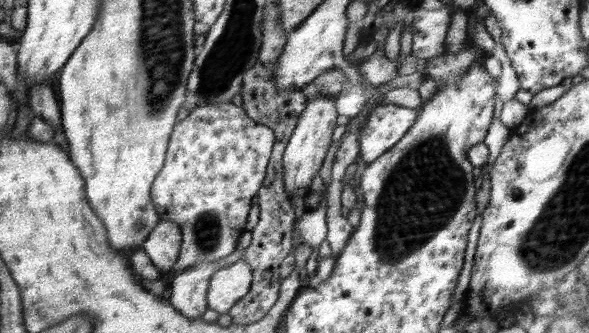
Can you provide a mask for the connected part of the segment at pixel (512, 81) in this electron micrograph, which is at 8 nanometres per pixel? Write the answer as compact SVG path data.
M502 42L494 45L491 54L498 58L501 63L501 74L498 77L498 87L496 87L496 109L494 109L494 119L499 119L503 103L515 98L519 86L518 75L512 67L510 58L507 56Z

